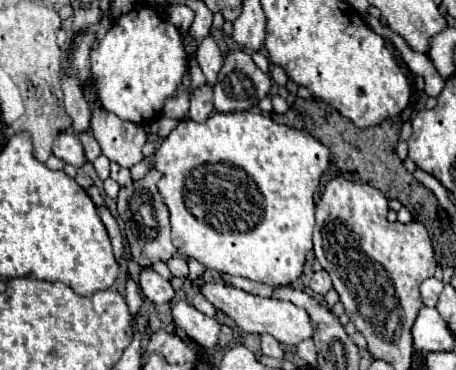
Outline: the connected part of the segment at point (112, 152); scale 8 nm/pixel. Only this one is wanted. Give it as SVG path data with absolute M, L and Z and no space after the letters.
M95 107L91 113L91 133L109 161L131 169L143 159L141 147L147 141L147 133L141 125L121 121L103 107Z

